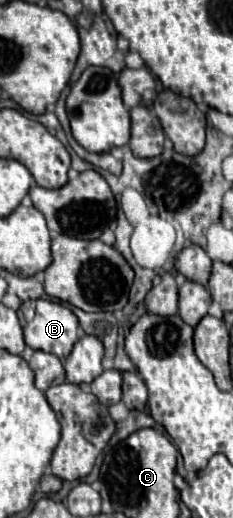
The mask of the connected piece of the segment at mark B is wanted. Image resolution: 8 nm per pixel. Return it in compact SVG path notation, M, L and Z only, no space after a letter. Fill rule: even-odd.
M46 299L26 301L18 309L18 319L20 319L22 331L24 331L26 345L32 347L34 351L54 353L60 361L64 361L70 355L70 349L78 341L78 319L62 303L54 303L54 301L46 301Z

